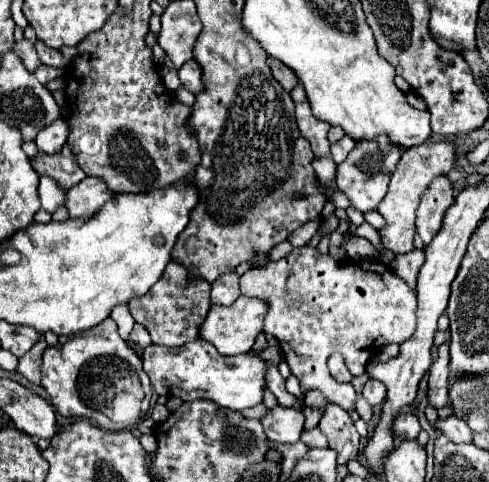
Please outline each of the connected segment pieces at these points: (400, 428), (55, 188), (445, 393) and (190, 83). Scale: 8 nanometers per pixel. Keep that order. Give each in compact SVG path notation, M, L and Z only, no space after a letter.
M399 414L393 422L393 432L399 440L415 440L421 430L421 424L415 414Z
M41 176L41 184L39 184L39 200L41 200L41 208L53 214L57 208L65 206L67 190L65 190L63 186L59 186L53 178Z
M445 342L439 346L439 356L429 368L427 398L429 398L429 404L435 406L437 410L445 408L449 402L449 386L451 386L449 374L451 374L449 372L449 342Z
M195 60L185 62L177 70L177 74L179 74L179 80L181 80L181 88L185 88L187 92L197 94L197 92L203 90L203 84L201 84L201 68L199 68L199 64Z

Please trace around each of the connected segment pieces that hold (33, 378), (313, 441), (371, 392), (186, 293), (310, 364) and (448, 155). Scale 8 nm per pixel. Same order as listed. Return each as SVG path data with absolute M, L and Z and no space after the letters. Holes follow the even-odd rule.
M39 340L23 358L19 358L17 372L23 374L31 384L41 384L41 356L45 350L45 340Z
M319 428L303 430L301 440L303 440L309 448L325 448L325 446L327 446L327 438L323 438L323 436L319 434Z
M369 380L369 382L363 386L363 396L365 396L365 400L367 400L371 406L383 404L383 400L385 400L383 384L381 384L381 382L375 382L375 380Z
M169 262L165 272L161 274L159 282L155 282L155 286L151 286L151 290L147 294L133 298L127 304L133 318L149 330L155 344L183 346L183 344L199 338L199 328L211 308L211 298L209 298L211 284L203 282L201 278L187 284L187 278L189 276L187 276L187 270L183 270L183 266Z
M295 248L289 256L247 270L239 280L241 294L263 298L269 304L263 330L271 332L279 340L283 358L299 378L301 388L305 392L315 388L331 402L353 412L357 400L353 384L339 384L331 374L325 374L327 358L333 352L341 352L349 372L353 376L363 374L363 366L375 350L411 338L417 324L417 294L395 272L391 272L389 266L377 260L337 264L331 256L321 256L315 248ZM285 260L287 272L283 264Z
M423 142L419 146L407 148L401 154L401 160L397 162L397 170L391 176L389 182L389 192L383 198L383 202L377 206L377 210L381 212L381 216L387 220L387 228L379 230L383 246L391 252L411 252L413 246L413 236L417 234L417 226L415 226L415 212L417 206L421 202L423 192L429 188L429 184L439 178L445 176L453 170L455 166L455 158L457 158L457 148L453 142Z

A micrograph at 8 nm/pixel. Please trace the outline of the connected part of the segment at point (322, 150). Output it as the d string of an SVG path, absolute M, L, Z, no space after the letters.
M297 84L297 88L291 90L291 96L295 100L295 116L297 116L297 126L299 126L301 134L309 140L317 158L329 158L331 144L327 140L327 132L331 126L327 126L327 122L313 116L311 106L307 102L307 94L301 84Z

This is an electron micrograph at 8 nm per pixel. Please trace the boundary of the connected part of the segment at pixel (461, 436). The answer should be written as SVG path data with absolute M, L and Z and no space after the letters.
M449 416L449 418L439 418L437 420L437 428L455 444L471 444L473 442L473 432L467 426L467 422Z

